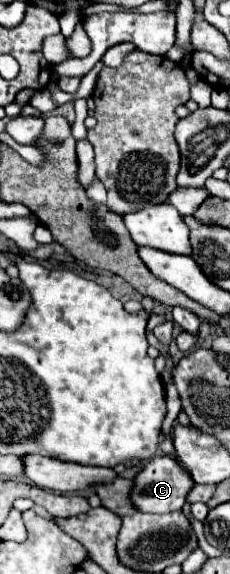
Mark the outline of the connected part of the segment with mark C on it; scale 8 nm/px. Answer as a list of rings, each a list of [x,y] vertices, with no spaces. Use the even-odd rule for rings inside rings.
[[[156,456],[148,460],[142,470],[134,478],[134,490],[132,490],[132,502],[140,512],[150,512],[150,514],[166,514],[180,510],[190,488],[192,488],[190,476],[176,464],[174,458],[170,456]]]

